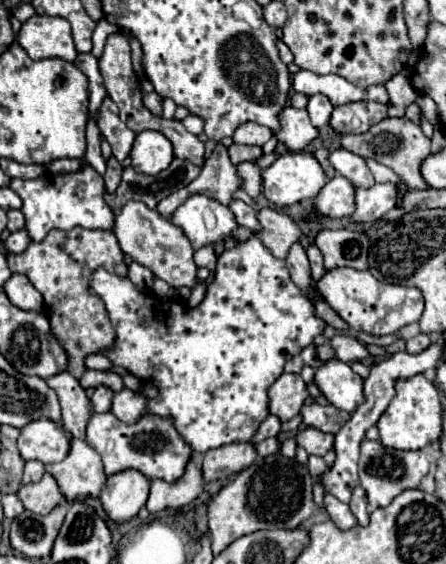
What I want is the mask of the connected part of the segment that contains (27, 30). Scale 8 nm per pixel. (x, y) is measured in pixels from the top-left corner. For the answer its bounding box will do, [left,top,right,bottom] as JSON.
[18,17,78,61]

